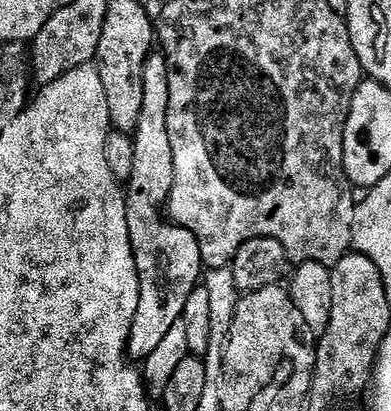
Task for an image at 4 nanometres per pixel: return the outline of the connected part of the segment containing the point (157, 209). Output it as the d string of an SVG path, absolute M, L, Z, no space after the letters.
M154 51L150 53L143 67L143 112L139 115L139 127L131 134L135 147L135 167L131 170L131 179L124 190L131 251L135 255L135 267L139 275L139 311L135 311L135 319L129 336L127 353L130 358L144 359L155 351L159 343L167 336L167 331L170 331L176 321L181 319L187 307L187 299L191 299L191 291L197 289L203 277L201 252L195 235L183 226L173 224L165 214L171 187L175 183L175 155L171 155L171 139L167 136L168 98L169 72L165 54Z

